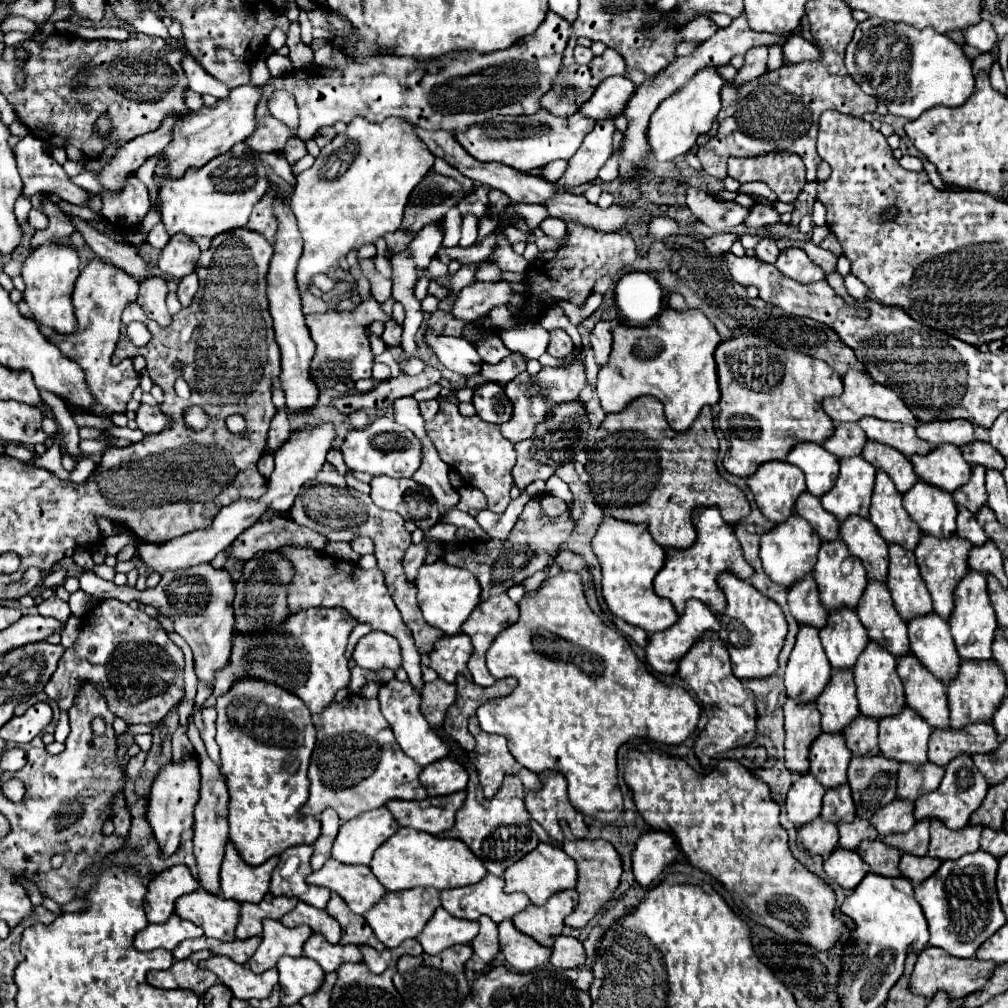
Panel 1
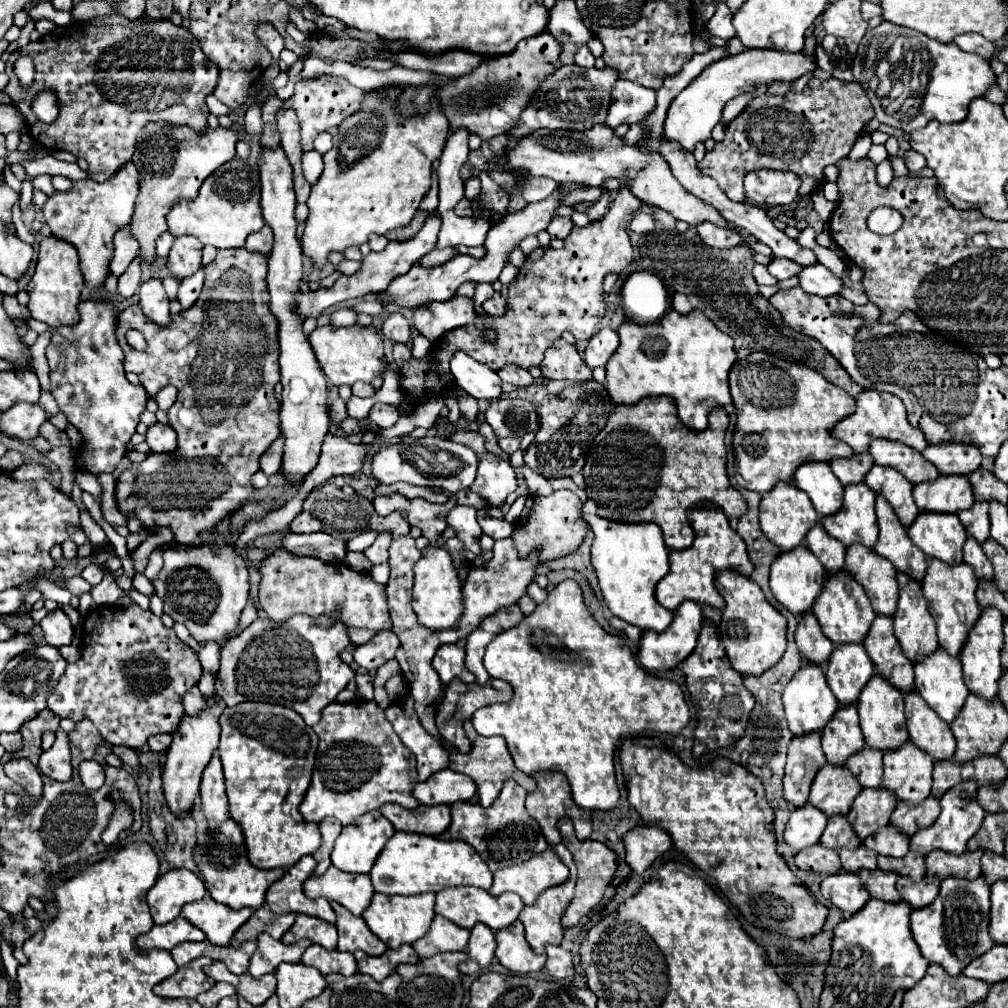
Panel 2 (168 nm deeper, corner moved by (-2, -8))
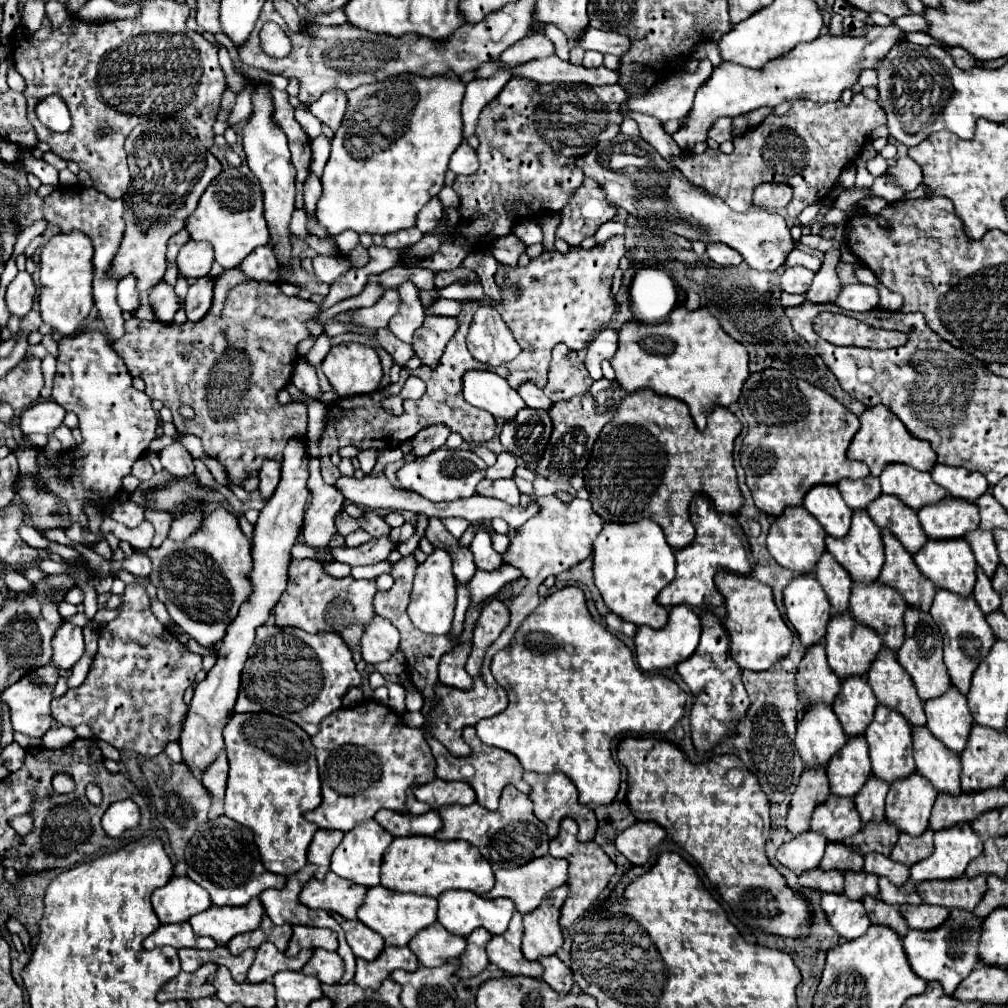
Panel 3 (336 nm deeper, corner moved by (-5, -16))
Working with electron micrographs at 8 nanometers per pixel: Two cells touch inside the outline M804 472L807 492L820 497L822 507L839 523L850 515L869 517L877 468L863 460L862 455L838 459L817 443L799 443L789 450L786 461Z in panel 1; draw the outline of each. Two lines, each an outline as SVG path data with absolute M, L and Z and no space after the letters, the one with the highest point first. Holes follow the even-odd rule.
M799 443L789 450L786 461L804 472L807 492L821 497L834 487L839 459L817 443Z
M862 455L839 459L836 483L820 497L822 507L839 523L850 515L869 517L876 471Z

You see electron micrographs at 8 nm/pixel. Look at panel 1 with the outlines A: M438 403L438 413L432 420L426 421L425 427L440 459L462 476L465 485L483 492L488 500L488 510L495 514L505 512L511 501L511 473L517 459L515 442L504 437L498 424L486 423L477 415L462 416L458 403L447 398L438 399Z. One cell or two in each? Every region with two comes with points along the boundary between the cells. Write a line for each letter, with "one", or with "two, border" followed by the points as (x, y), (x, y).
A: one

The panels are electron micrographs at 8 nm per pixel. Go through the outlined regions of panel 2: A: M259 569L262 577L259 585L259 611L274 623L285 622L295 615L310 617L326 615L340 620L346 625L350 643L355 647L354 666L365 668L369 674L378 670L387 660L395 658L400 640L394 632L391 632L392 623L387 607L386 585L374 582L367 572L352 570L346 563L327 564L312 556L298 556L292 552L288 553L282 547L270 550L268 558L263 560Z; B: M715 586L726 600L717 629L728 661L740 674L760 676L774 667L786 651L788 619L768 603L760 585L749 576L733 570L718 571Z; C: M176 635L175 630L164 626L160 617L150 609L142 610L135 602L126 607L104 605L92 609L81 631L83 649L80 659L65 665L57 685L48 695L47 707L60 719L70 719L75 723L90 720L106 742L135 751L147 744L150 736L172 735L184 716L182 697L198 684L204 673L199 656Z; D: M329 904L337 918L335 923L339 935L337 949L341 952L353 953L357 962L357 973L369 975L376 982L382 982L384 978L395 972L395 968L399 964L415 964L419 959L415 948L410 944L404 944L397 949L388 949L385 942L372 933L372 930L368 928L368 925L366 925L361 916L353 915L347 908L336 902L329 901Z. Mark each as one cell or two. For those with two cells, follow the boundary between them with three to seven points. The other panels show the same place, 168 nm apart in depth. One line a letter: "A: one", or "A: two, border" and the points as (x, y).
A: two, border (390, 630), (383, 629), (378, 631), (367, 641), (355, 647)
B: one
C: one
D: two, border (387, 949), (379, 955), (369, 955), (359, 949), (353, 953)

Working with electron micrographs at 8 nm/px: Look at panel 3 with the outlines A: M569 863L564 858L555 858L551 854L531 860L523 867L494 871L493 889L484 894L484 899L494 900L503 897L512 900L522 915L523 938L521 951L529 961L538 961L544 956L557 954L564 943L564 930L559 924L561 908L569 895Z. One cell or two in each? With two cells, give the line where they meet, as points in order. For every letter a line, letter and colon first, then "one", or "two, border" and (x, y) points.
A: two, border (567, 884), (564, 883), (551, 889), (536, 907), (522, 915)

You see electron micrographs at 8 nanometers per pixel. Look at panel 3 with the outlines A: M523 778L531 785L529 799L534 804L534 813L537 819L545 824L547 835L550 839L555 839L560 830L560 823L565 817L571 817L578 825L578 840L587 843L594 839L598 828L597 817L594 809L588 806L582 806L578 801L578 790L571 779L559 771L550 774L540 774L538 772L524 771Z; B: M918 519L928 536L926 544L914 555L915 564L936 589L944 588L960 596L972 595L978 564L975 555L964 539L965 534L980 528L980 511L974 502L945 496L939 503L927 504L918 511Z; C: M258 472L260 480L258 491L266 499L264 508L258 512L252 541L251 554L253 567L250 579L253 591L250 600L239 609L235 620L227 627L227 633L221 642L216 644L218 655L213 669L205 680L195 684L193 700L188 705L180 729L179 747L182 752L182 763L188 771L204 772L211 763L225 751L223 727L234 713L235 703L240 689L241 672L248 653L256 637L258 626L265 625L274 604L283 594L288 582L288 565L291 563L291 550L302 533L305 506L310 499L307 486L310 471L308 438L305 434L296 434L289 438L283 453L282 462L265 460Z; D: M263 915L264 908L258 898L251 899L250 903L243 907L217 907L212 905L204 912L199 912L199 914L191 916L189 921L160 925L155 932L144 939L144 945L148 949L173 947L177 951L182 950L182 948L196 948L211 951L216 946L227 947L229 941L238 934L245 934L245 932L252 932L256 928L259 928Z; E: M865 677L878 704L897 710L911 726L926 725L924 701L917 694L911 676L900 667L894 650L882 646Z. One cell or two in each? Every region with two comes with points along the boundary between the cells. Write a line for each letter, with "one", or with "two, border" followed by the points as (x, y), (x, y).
A: one
B: two, border (963, 538), (945, 538), (928, 539)
C: two, border (280, 462), (279, 481), (273, 493), (266, 499)
D: two, border (189, 921), (188, 923), (197, 935), (210, 937), (218, 945)
E: one

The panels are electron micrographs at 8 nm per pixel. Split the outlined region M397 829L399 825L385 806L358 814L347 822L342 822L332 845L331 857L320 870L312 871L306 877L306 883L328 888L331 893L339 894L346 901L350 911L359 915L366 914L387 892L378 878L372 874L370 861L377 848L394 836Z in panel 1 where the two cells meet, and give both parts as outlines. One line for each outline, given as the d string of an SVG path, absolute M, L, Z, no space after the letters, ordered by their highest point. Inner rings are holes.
M385 806L342 822L334 839L331 857L346 864L370 865L374 852L394 836L399 825Z
M332 857L320 870L312 871L306 883L339 894L350 911L359 915L370 911L387 892L369 865L350 865Z

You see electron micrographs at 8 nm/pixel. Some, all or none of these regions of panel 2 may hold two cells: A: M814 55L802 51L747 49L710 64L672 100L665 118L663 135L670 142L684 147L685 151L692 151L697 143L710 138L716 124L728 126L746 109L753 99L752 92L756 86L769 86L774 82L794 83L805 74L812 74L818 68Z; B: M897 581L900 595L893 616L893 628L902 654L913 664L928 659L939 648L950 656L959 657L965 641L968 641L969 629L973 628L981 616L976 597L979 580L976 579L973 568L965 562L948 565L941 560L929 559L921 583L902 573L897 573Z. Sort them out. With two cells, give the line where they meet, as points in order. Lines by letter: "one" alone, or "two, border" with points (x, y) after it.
A: two, border (751, 94), (745, 92), (733, 97), (722, 108), (719, 122)
B: two, border (921, 583), (920, 589), (927, 603), (929, 614), (934, 620), (939, 647)

